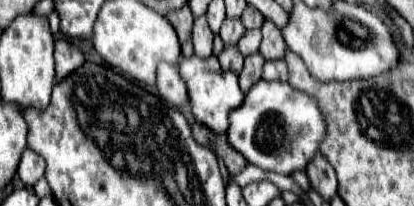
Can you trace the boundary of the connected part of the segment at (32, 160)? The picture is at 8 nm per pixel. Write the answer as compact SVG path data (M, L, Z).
M25 149L19 169L17 169L17 175L21 177L23 185L33 187L35 181L39 181L43 177L43 173L45 173L45 161L39 155L35 155L35 151Z

